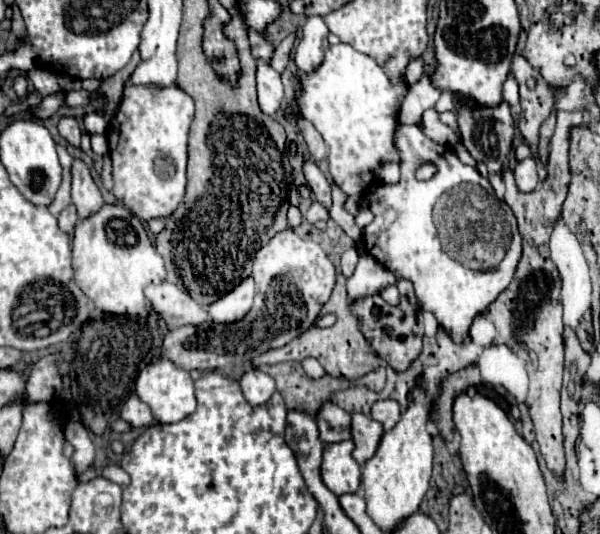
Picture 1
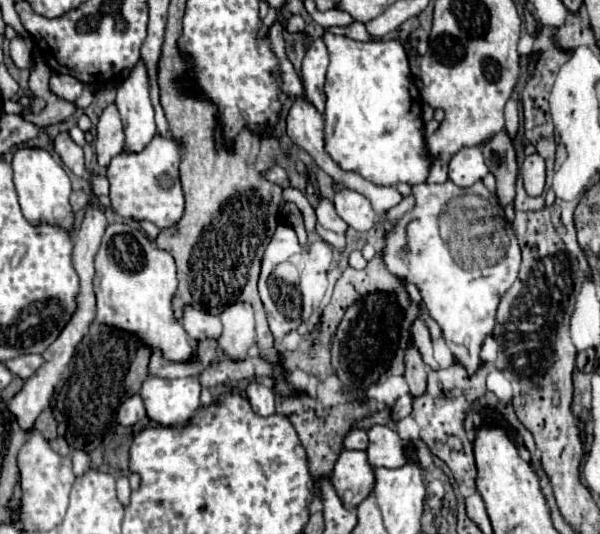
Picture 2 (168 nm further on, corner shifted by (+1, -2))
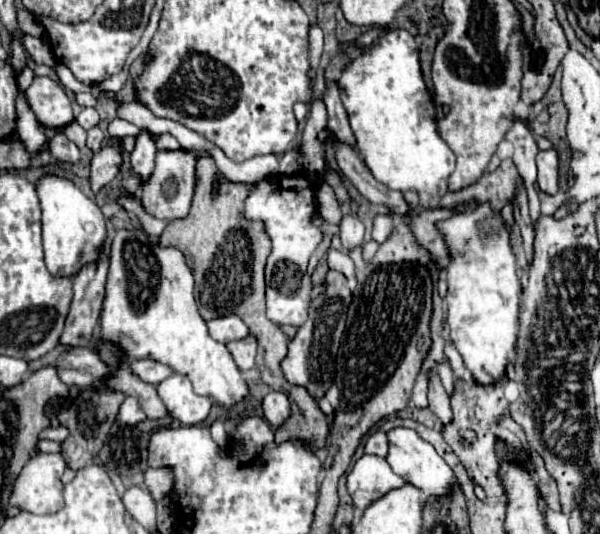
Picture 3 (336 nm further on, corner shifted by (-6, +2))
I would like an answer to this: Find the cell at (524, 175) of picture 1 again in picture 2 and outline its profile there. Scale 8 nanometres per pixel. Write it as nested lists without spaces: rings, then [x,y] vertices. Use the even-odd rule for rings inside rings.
[[[537,153],[525,157],[525,161],[521,165],[521,175],[523,175],[523,185],[525,185],[527,195],[537,197],[537,195],[543,193],[543,187],[545,187],[545,163]]]

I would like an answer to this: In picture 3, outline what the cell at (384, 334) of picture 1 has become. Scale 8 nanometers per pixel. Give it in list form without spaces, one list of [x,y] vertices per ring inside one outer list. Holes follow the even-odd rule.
[[[430,375],[430,389],[428,389],[428,401],[430,401],[430,409],[432,413],[444,423],[452,423],[452,407],[450,407],[450,397],[446,395],[440,377],[438,375]]]

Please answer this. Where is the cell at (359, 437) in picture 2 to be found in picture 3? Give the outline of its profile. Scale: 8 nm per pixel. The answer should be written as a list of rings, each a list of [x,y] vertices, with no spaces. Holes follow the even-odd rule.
[[[376,431],[374,435],[370,435],[364,449],[366,449],[366,453],[370,453],[370,455],[386,457],[386,455],[388,455],[388,437],[386,437],[386,433],[384,433],[384,431]]]

